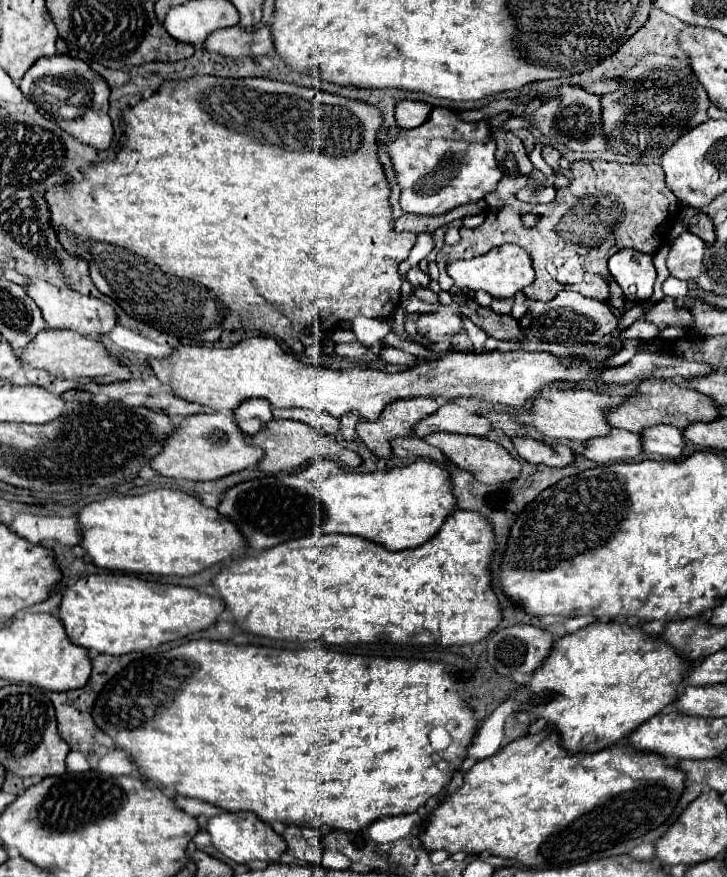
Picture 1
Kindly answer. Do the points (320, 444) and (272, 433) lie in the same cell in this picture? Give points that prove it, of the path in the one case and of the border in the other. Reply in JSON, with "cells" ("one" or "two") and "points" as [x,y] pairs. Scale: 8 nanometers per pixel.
{"cells":"one","points":[[294,444]]}

